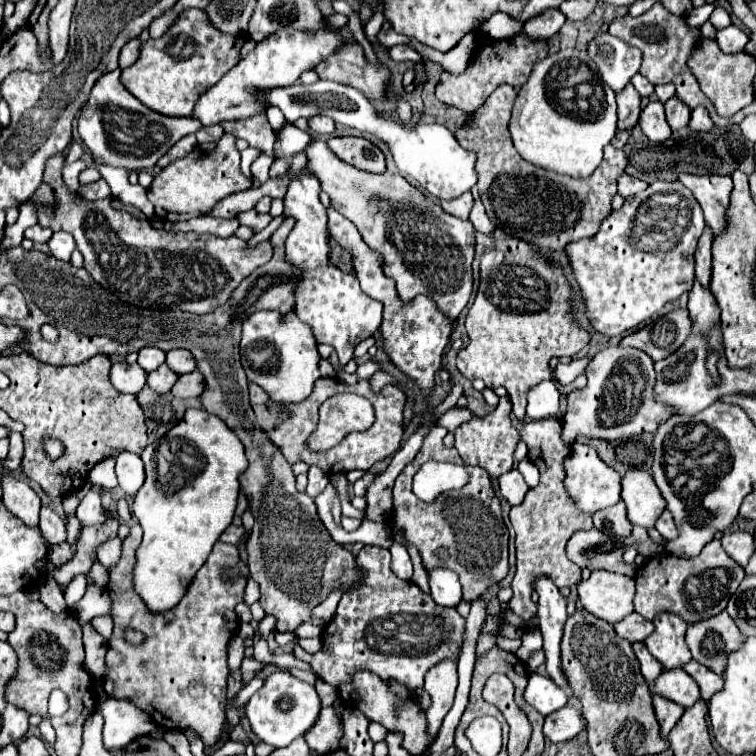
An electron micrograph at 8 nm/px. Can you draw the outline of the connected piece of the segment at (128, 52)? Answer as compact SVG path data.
M135 37L133 41L129 41L129 43L123 47L121 57L119 57L119 67L121 67L121 69L125 69L125 67L129 67L129 65L133 65L133 63L137 61L137 57L139 57L139 47L141 47L139 37Z

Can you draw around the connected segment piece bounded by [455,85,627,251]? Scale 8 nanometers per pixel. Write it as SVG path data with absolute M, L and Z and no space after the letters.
M499 85L475 111L473 123L461 125L455 131L455 137L463 147L475 149L477 153L477 189L493 225L543 251L559 251L571 241L593 235L603 217L611 213L611 199L617 193L617 177L625 171L627 157L621 149L607 145L599 169L585 179L559 175L527 163L513 147L507 129L515 97L517 93L511 85Z

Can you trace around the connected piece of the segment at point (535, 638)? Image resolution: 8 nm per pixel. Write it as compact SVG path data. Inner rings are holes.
M529 629L522 634L522 645L515 655L521 662L525 663L534 652L542 648L542 645L541 632L538 629Z

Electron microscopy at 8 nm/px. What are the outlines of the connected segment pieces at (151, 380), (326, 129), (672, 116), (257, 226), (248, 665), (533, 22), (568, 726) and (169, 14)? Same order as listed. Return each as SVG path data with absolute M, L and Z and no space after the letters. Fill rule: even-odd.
M163 363L159 369L155 369L155 371L149 373L147 385L149 385L153 391L157 391L157 393L169 393L177 379L179 379L179 375L177 375L175 371L171 371L171 369Z
M315 115L309 119L309 129L317 135L331 135L335 131L335 123L327 115Z
M671 97L665 101L665 115L667 115L667 123L673 131L687 127L689 117L691 117L691 109L687 109L687 105L679 99L679 97Z
M251 209L251 211L247 211L247 213L237 215L237 219L239 219L239 223L241 223L241 225L251 227L255 233L259 233L263 227L267 227L267 225L271 223L271 215L269 215L269 213L261 215L261 213L257 213L255 209Z
M243 657L243 661L241 661L241 673L243 673L243 685L247 685L261 669L265 669L267 665L265 663L259 663L259 661L255 661L255 659L251 659L251 657Z
M547 9L541 15L529 19L523 27L523 31L535 39L549 39L551 35L555 35L561 25L565 23L565 17L559 9Z
M565 705L563 709L545 717L543 733L553 743L563 743L563 741L577 737L583 729L585 729L585 719L583 719L579 707Z
M167 9L161 17L157 17L157 19L151 23L151 31L149 31L151 39L161 37L161 35L167 31L167 27L171 25L171 21L173 21L175 17L177 17L177 15L175 15L175 11L173 11L173 9Z

